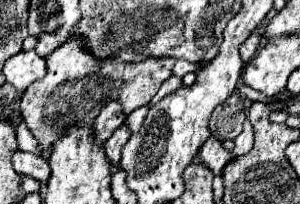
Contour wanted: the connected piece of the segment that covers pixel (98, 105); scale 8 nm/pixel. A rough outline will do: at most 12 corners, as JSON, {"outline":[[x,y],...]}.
{"outline":[[80,39],[48,53],[20,113],[48,151],[92,125],[106,101],[126,115],[172,75],[170,57],[98,61]]}

